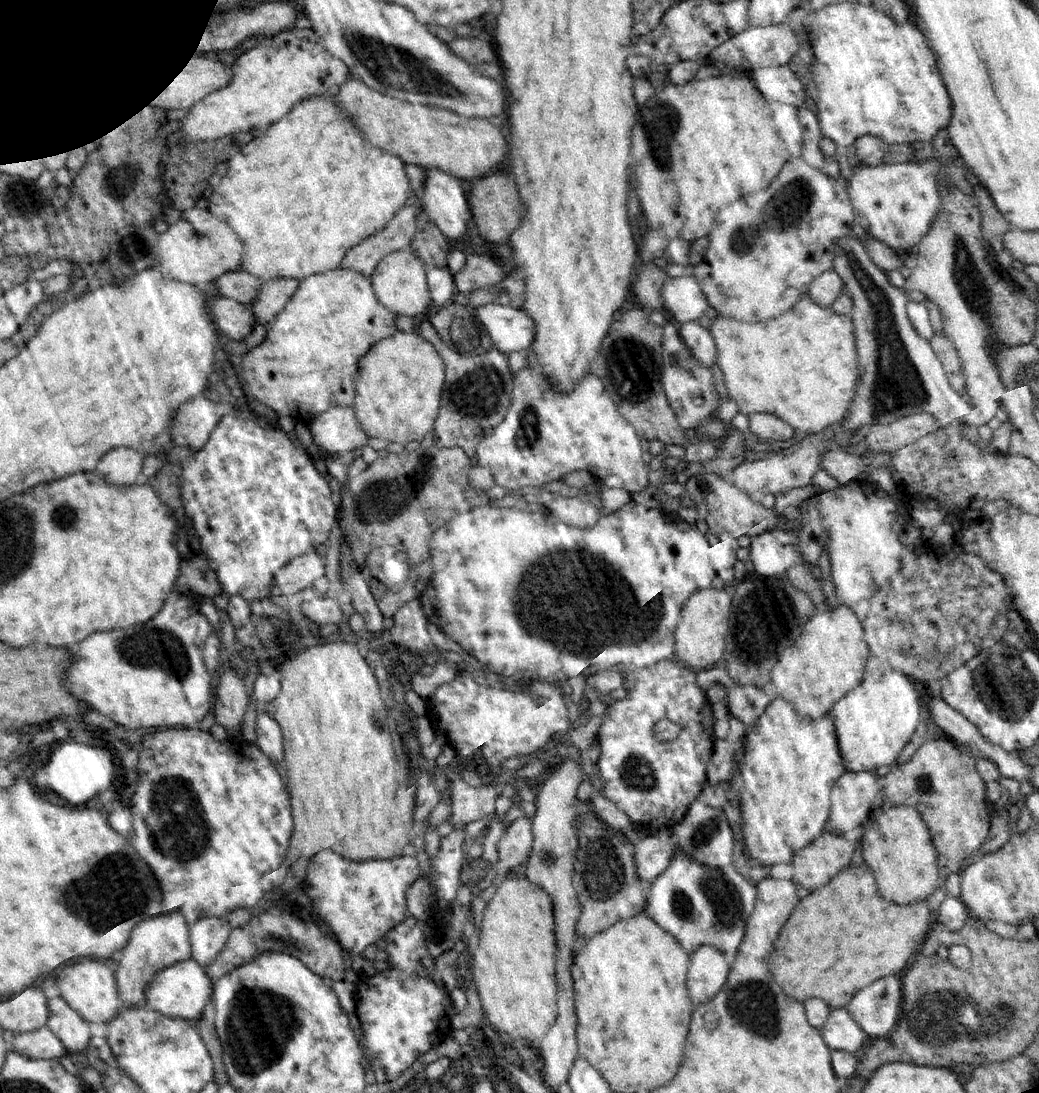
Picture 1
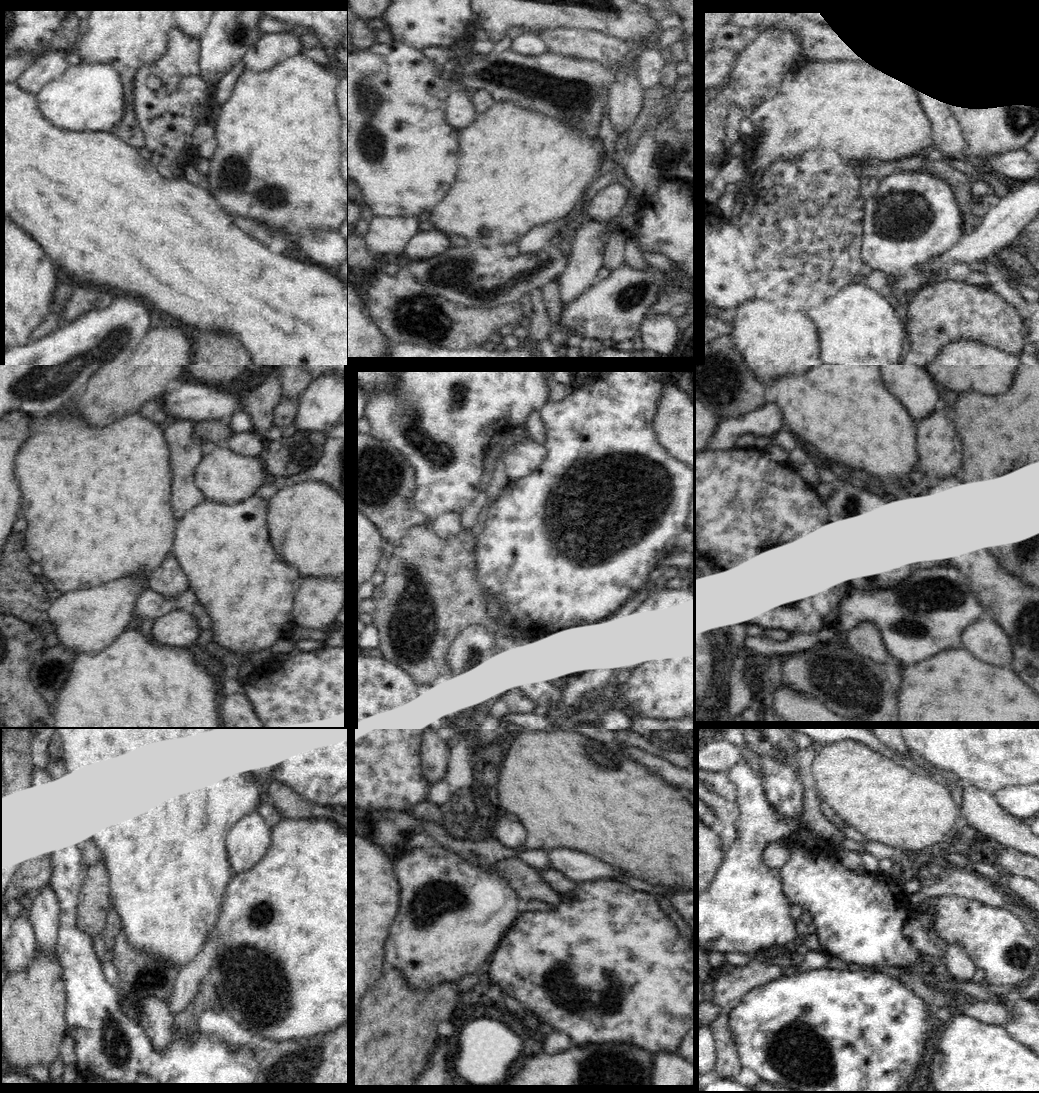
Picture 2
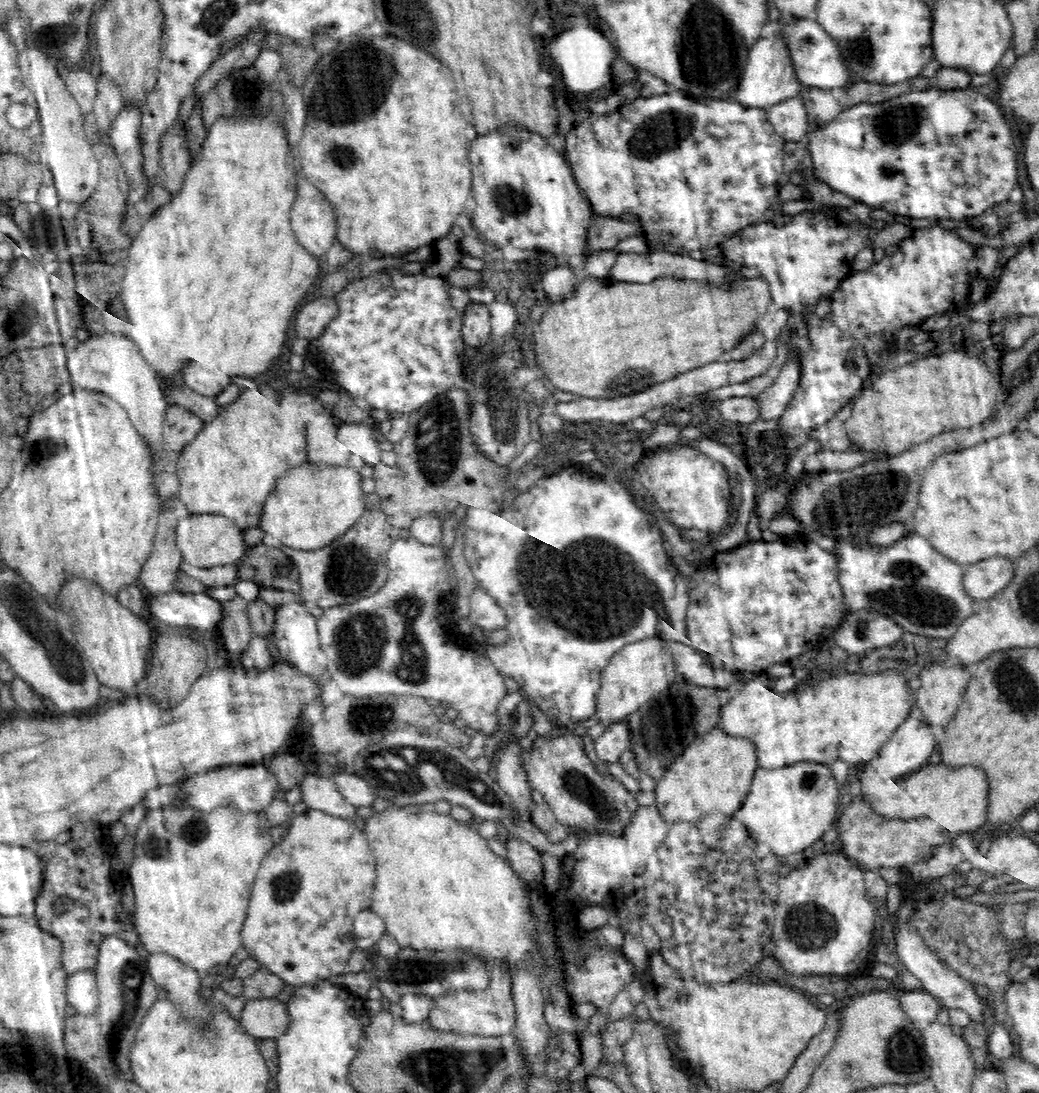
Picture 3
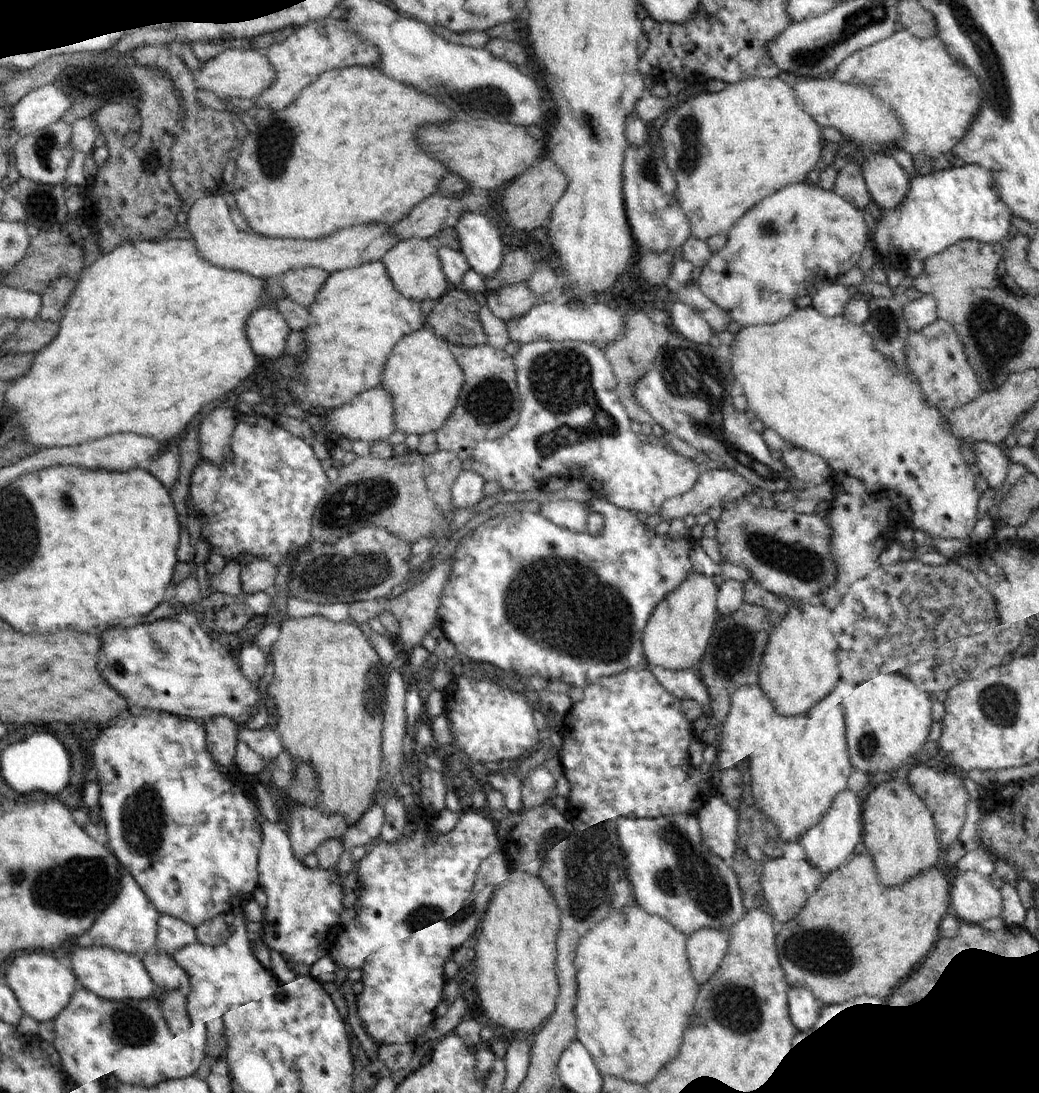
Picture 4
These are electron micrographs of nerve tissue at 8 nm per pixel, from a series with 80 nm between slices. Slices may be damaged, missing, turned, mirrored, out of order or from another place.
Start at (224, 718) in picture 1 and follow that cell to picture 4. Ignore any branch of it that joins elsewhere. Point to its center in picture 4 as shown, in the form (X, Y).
(221, 733)

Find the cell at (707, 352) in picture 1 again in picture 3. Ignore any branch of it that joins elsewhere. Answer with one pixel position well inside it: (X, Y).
(350, 786)

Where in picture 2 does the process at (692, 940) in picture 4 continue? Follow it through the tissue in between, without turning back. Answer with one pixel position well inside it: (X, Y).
(984, 639)

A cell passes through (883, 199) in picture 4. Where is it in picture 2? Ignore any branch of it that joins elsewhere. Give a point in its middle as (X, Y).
(370, 1)

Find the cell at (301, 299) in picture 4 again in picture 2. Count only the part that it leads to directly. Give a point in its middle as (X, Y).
(168, 578)

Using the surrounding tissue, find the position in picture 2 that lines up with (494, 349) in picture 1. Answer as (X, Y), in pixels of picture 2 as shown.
(331, 433)

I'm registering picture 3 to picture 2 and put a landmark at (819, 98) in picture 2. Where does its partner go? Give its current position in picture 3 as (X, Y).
(702, 1030)

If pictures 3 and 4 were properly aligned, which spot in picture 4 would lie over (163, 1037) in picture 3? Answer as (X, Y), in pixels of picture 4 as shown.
(866, 69)

